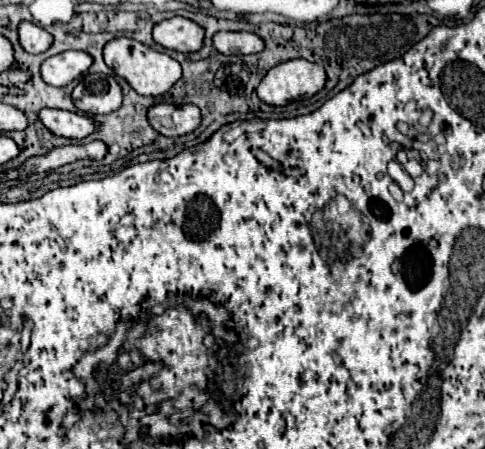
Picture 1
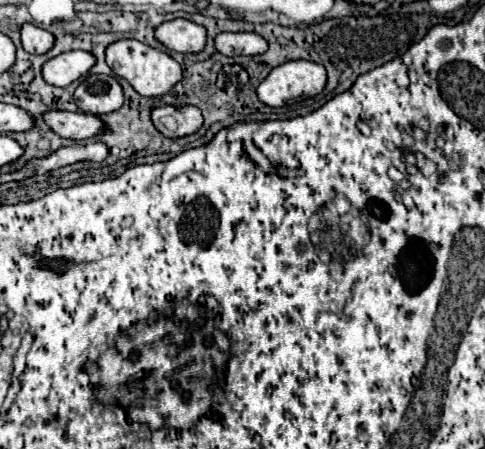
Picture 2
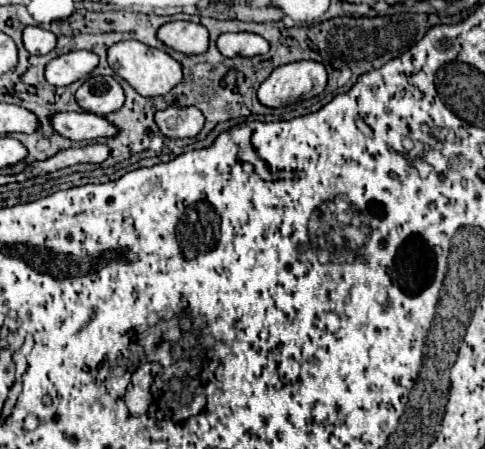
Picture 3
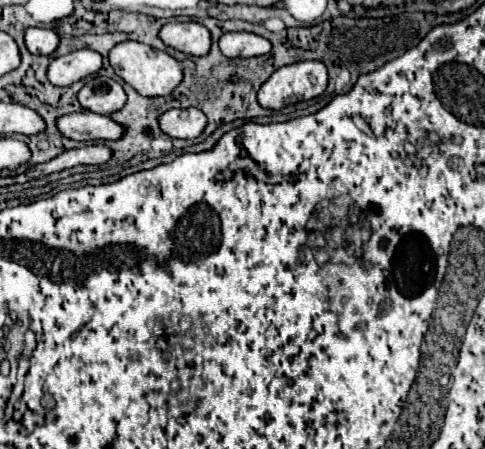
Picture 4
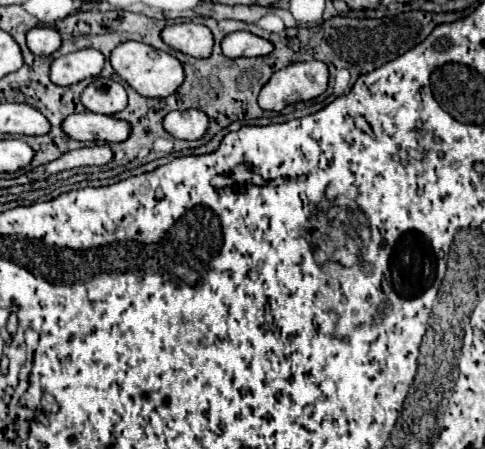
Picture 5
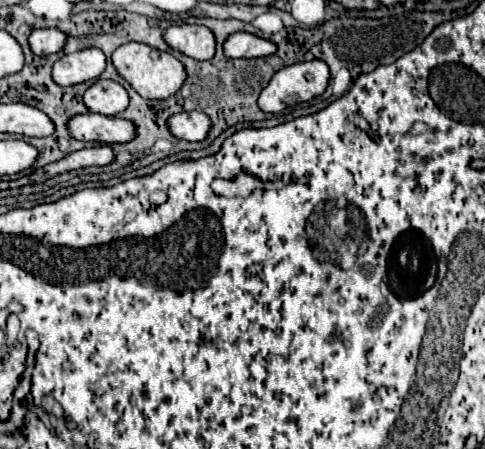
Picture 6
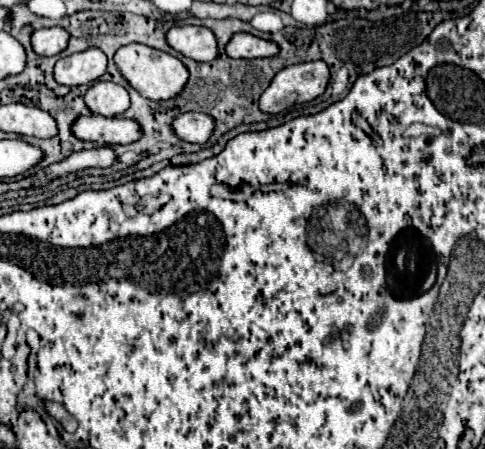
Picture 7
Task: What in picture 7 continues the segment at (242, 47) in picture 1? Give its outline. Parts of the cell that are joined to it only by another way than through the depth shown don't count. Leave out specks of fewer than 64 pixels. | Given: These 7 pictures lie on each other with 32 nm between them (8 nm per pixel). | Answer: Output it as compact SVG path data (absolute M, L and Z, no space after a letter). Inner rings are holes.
M240 32L228 42L226 54L230 58L272 58L280 54L280 46L276 42Z

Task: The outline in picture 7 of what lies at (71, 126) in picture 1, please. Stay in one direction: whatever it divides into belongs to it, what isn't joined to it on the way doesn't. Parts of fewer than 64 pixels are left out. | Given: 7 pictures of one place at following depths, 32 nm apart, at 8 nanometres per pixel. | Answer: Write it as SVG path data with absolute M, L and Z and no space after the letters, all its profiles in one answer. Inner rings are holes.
M82 116L76 120L72 126L72 132L80 140L90 140L96 144L104 146L114 146L114 144L132 144L142 138L142 128L136 120L130 118L104 118L104 116Z

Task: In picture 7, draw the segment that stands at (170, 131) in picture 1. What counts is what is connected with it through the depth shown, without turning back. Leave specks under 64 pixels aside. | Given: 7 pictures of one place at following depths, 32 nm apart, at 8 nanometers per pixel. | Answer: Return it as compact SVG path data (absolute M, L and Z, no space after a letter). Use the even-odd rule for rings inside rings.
M204 112L180 114L174 124L176 136L194 144L206 144L214 132L214 126L216 126L214 116Z

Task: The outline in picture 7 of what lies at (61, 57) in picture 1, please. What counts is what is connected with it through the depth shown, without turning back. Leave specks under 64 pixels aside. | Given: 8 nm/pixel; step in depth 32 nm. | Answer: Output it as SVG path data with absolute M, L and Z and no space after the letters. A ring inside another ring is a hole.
M88 48L84 52L60 58L54 66L54 78L64 86L92 84L106 74L106 64L106 54L100 48Z

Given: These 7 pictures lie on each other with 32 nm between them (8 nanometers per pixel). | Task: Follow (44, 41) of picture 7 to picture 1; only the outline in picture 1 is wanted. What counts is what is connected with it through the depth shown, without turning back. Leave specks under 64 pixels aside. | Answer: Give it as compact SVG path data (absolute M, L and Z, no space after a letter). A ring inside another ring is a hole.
M20 22L20 28L18 28L18 34L20 34L20 44L26 52L30 54L40 54L40 52L46 52L50 46L52 46L52 34L46 32L44 28L32 24L32 22Z

